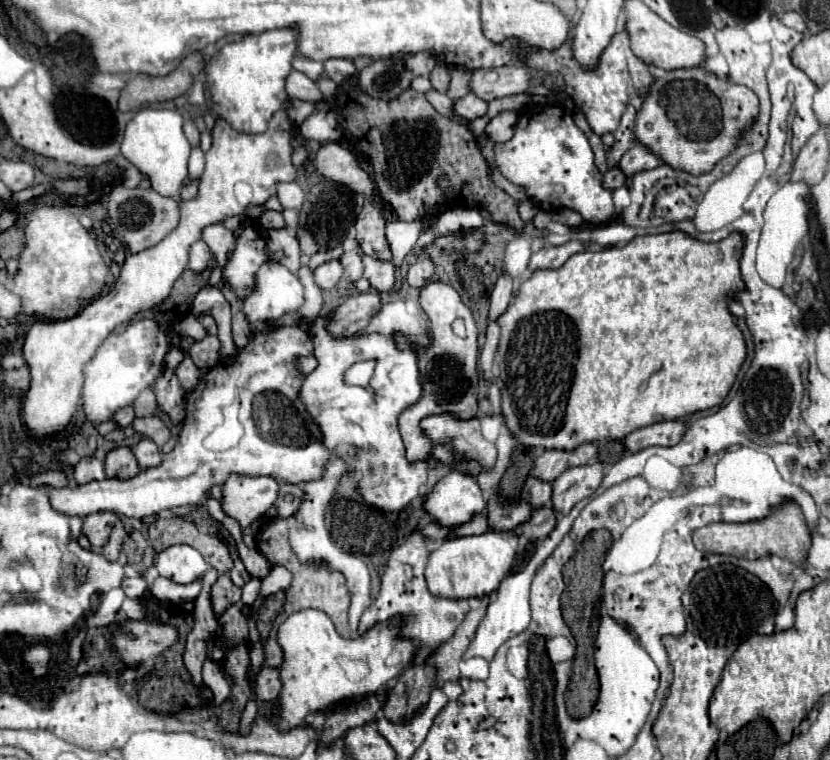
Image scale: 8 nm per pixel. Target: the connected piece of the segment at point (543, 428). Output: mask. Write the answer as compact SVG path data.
M679 229L659 235L643 235L633 237L625 247L605 247L593 252L581 252L567 259L559 269L539 269L533 271L531 279L523 283L519 297L507 307L507 311L499 317L501 325L501 341L497 351L497 381L501 387L501 409L511 433L525 447L545 447L545 449L575 449L585 441L601 441L601 439L623 439L631 431L653 425L657 421L683 419L695 411L711 409L721 405L747 357L747 345L741 329L737 327L731 311L729 311L729 295L731 297L745 289L745 283L739 273L739 261L743 255L743 237L741 233L731 233L729 237L717 243L699 241Z

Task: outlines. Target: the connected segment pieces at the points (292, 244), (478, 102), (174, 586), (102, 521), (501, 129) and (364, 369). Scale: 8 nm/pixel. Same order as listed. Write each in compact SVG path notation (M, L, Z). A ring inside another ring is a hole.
M271 229L267 233L267 247L269 247L269 257L293 273L299 271L299 241L295 235L291 235L287 229Z
M469 93L461 101L455 101L455 113L473 121L473 119L483 117L487 113L487 103L483 99L479 99L475 93Z
M159 577L153 585L151 585L151 593L153 597L157 597L159 601L167 601L173 605L185 603L185 601L195 601L197 595L201 593L201 579L195 579L193 583L175 583L171 579Z
M93 513L83 519L83 533L89 537L95 549L101 549L107 543L117 519L119 517L115 513Z
M503 111L497 117L493 117L487 123L485 133L489 135L489 139L493 143L505 143L513 137L513 129L515 129L515 121L517 121L517 113L515 111Z
M361 361L361 363L353 365L349 369L349 373L345 373L345 383L349 383L349 385L361 385L361 387L369 389L371 375L373 375L373 361Z

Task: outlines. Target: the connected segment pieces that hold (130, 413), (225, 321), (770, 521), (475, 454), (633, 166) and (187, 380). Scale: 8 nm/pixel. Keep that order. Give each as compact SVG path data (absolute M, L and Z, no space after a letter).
M127 405L127 407L123 407L121 411L115 413L115 419L113 419L113 421L117 421L121 427L127 427L129 423L133 423L133 419L135 419L133 405Z
M203 287L193 305L191 305L191 313L195 317L203 317L203 315L211 315L217 325L219 325L219 339L221 339L221 353L223 357L235 355L235 343L231 339L231 305L225 299L225 295L215 289L215 287Z
M793 501L783 503L777 507L769 517L761 521L751 523L709 523L705 527L699 527L693 533L693 543L699 551L707 553L721 553L721 555L733 555L733 557L765 557L765 555L779 555L793 565L801 567L807 559L807 551L811 547L811 531L807 527L807 521L801 513L801 507Z
M439 413L421 419L419 423L423 435L433 443L449 445L469 459L477 459L483 469L491 469L497 459L497 449L481 433L481 419L459 419L451 413Z
M635 143L635 147L631 147L619 161L619 167L627 173L633 175L641 169L653 169L659 167L663 163L663 159L659 155L655 155L649 147L645 147L643 143Z
M183 349L183 361L179 363L179 367L177 367L177 377L179 377L179 381L181 381L181 385L183 385L183 389L185 391L191 391L199 382L200 378L200 370L195 366L193 361L191 361L191 357L189 357L189 351L185 351Z

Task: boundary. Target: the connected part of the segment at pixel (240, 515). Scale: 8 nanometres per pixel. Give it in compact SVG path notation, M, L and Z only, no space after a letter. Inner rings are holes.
M233 475L223 485L221 507L227 515L237 519L243 529L247 529L253 521L263 517L263 513L277 501L277 495L279 481L273 477Z

